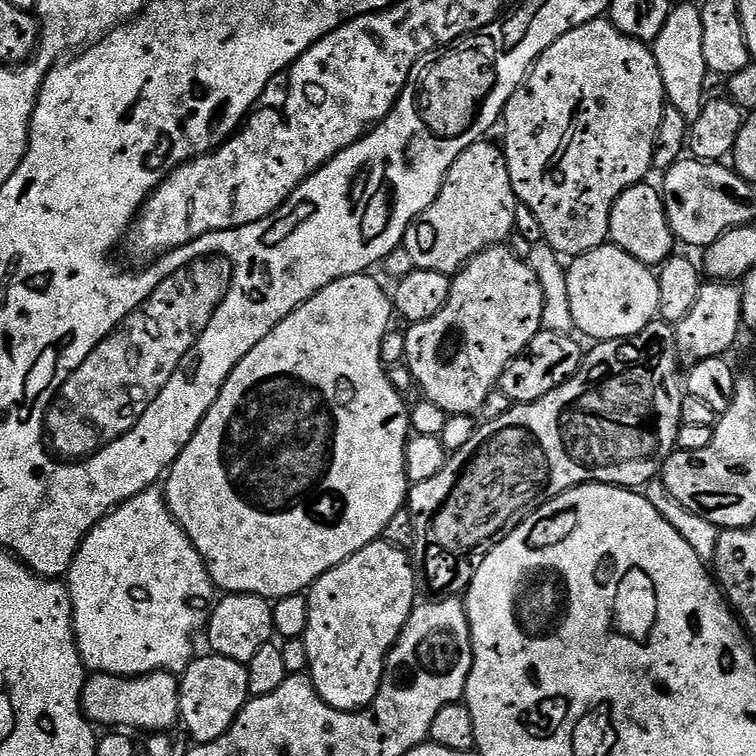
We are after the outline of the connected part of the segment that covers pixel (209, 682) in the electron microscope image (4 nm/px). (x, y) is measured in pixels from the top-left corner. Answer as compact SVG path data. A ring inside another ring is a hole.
M207 655L201 660L193 659L179 677L182 728L196 744L209 744L222 738L250 699L247 667L225 656Z

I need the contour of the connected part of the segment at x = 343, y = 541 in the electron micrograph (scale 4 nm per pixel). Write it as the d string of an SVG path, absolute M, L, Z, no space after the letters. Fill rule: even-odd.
M372 274L347 276L326 286L305 304L299 304L281 324L266 334L266 338L262 338L262 342L258 342L258 346L254 346L254 350L250 350L250 354L246 354L246 358L242 358L242 362L238 362L238 366L234 366L230 378L226 378L214 406L210 406L206 418L202 418L186 450L182 450L179 458L172 463L166 476L168 509L198 550L213 585L221 593L245 592L263 596L269 602L307 593L319 576L346 562L346 558L366 545L381 539L386 526L390 526L390 518L405 511L410 491L404 457L410 439L410 412L406 404L404 408L399 390L384 373L384 360L380 357L391 320L394 320L394 305L389 293L384 293L383 286Z

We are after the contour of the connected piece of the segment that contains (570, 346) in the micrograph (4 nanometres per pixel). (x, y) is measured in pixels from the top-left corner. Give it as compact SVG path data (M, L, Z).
M540 331L528 348L518 358L514 358L508 364L508 368L502 374L498 385L499 395L504 395L506 399L512 400L513 405L529 404L562 386L579 370L580 364L584 361L586 352L575 340L575 335L566 332L546 332Z

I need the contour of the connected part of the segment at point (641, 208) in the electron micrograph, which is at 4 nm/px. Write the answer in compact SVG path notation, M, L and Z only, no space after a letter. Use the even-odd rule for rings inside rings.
M641 182L633 188L627 188L612 207L608 240L622 250L626 250L626 254L638 258L638 262L649 266L659 266L673 255L675 248L672 247L677 247L678 241L672 235L670 222L666 218L661 189L651 188L648 182Z

